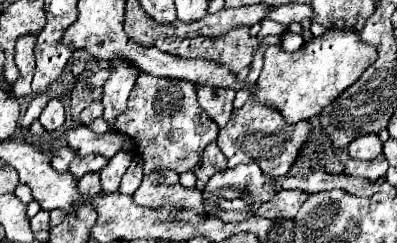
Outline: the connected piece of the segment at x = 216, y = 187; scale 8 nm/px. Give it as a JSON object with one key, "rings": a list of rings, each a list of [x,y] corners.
{"rings":[[[240,164],[236,168],[228,168],[226,172],[216,172],[208,180],[206,188],[202,190],[204,212],[208,216],[228,220],[228,222],[246,220],[248,216],[254,216],[254,212],[256,212],[256,208],[260,208],[260,204],[272,200],[272,196],[276,194],[272,184],[274,184],[274,180],[264,176],[264,172],[260,170],[258,164]]]}

